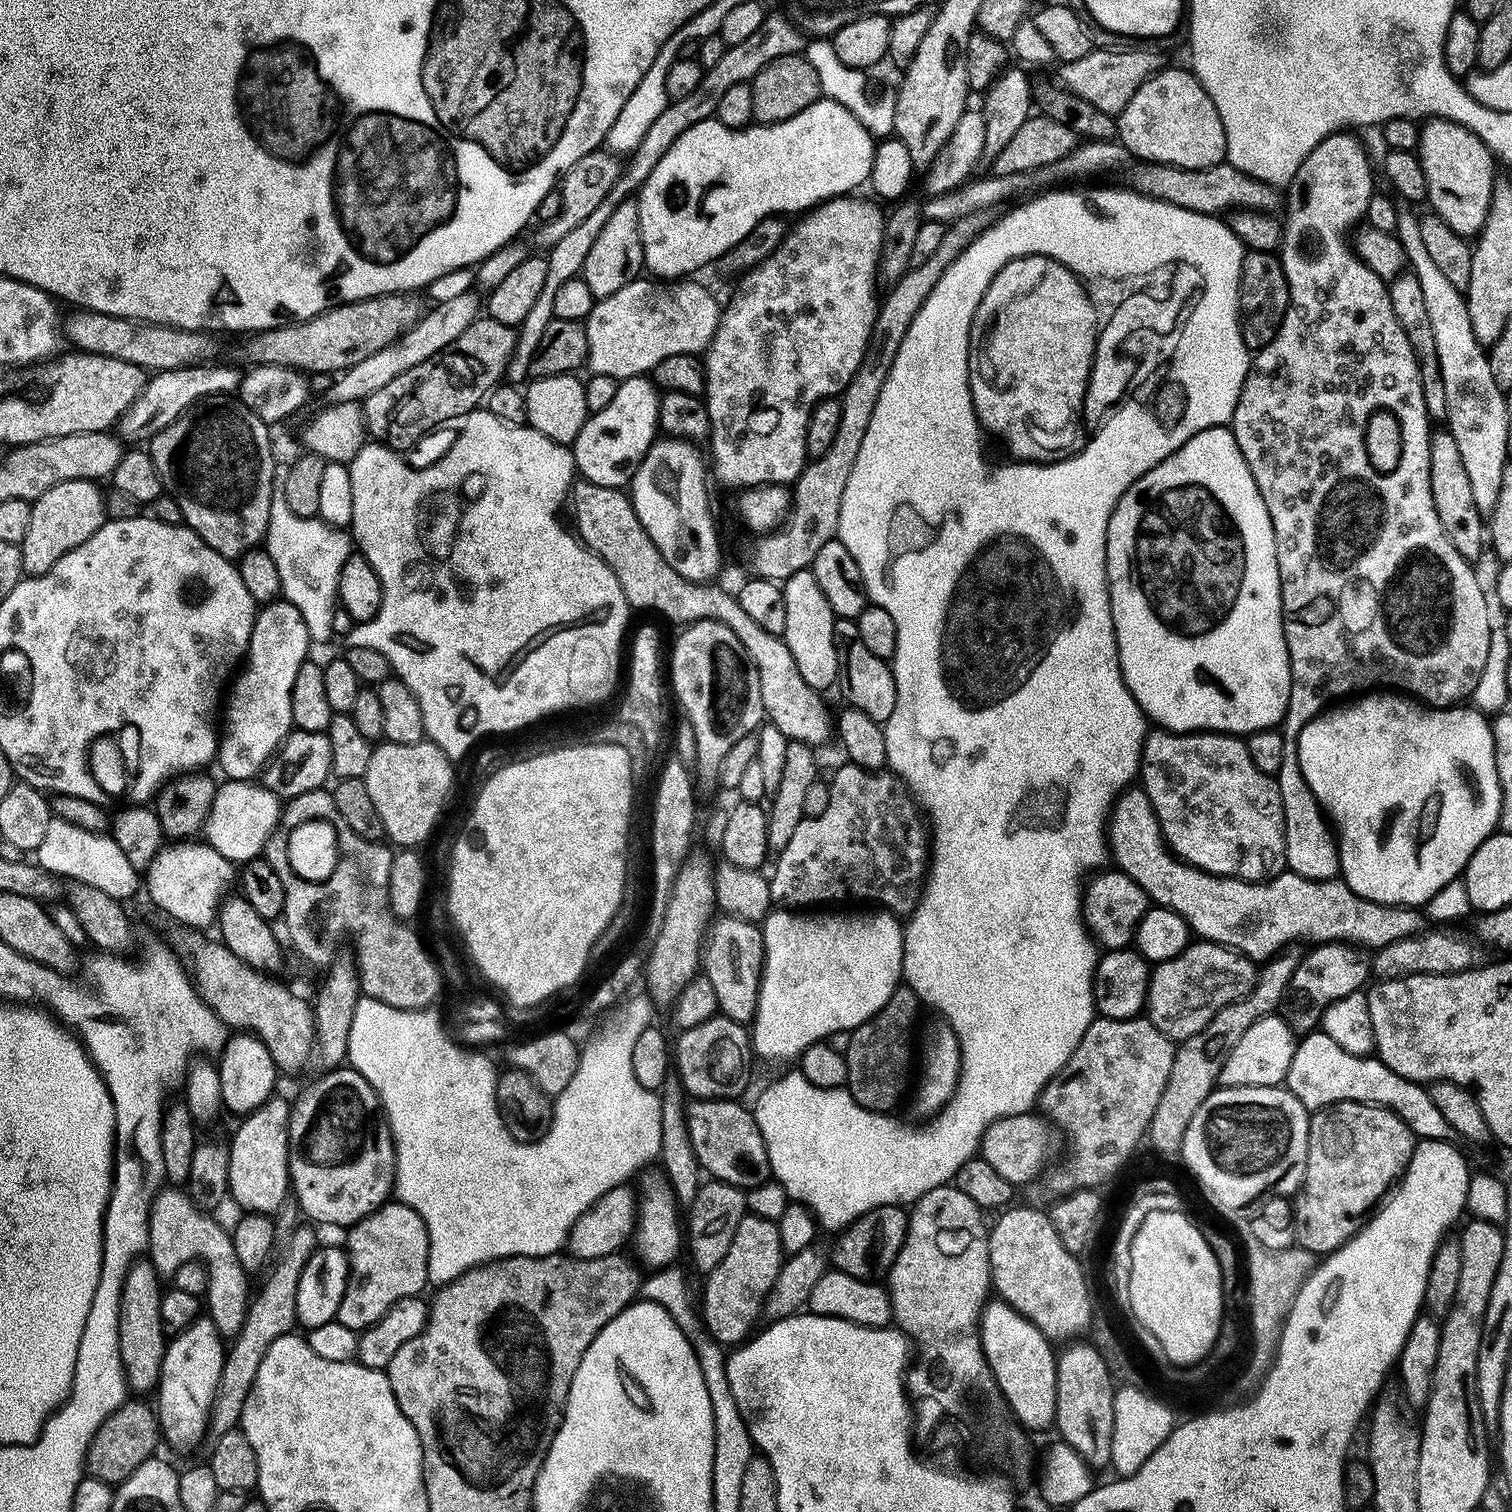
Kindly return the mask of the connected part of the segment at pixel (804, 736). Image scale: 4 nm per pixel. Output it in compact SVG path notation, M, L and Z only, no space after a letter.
M580 478L570 489L570 508L571 504L572 516L576 519L575 535L585 548L603 558L606 566L614 570L622 586L622 594L626 594L633 609L645 608L648 612L657 612L679 626L713 620L734 630L734 638L742 642L754 662L754 670L758 670L758 690L762 690L765 717L778 726L778 730L782 730L789 740L813 746L827 742L828 735L831 737L834 732L834 720L831 715L828 717L825 697L806 686L802 674L798 674L798 666L794 666L794 654L790 654L784 639L770 634L770 630L762 630L762 626L758 626L758 622L753 622L750 614L742 610L739 599L733 593L731 596L726 589L719 588L719 583L696 584L678 574L666 558L662 558L642 522L638 522L638 514L624 488L598 486Z

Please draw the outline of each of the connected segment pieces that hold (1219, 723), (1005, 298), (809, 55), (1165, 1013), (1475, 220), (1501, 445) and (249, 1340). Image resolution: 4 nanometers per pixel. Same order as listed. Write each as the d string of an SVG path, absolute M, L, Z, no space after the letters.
M1231 427L1207 428L1194 434L1194 438L1187 440L1178 451L1167 456L1162 462L1158 462L1158 466L1154 466L1146 474L1142 474L1142 478L1138 478L1138 482L1134 482L1130 486L1130 490L1126 490L1126 494L1122 494L1118 506L1114 506L1114 514L1110 514L1110 526L1106 530L1106 566L1108 567L1108 597L1112 607L1112 621L1114 622L1120 669L1130 694L1136 699L1138 706L1144 711L1144 715L1148 717L1149 721L1156 723L1157 720L1160 723L1157 725L1166 732L1222 732L1225 734L1253 734L1264 729L1275 729L1283 721L1292 693L1292 663L1284 637L1284 607L1280 601L1280 575L1278 574L1278 558L1274 542L1274 526L1270 522L1266 502L1262 502L1262 494L1258 494L1254 474L1250 474L1250 466L1246 462L1246 458L1242 458L1242 450L1238 450L1238 442L1234 438Z
M1023 256L1017 260L1011 260L1006 266L1002 266L1002 270L998 270L994 282L990 282L986 294L982 294L982 302L978 302L978 310L972 319L970 359L968 361L968 385L970 394L975 398L972 405L981 429L989 437L997 436L998 439L1005 440L1009 450L1020 460L1044 460L1043 462L1066 460L1085 443L1085 429L1082 427L1084 395L1092 373L1092 359L1096 353L1098 320L1096 324L1096 308L1092 305L1092 300L1083 286L1085 287L1081 277L1057 260L1052 260L1048 256Z
M813 37L804 45L802 55L814 66L818 73L821 93L829 100L846 106L858 118L869 133L876 138L889 137L894 131L894 114L896 113L896 92L893 89L874 88L868 84L868 74L859 68L850 67L836 56L831 39Z
M1193 942L1188 945L1188 948L1182 954L1178 954L1172 960L1167 960L1161 964L1155 965L1151 969L1148 978L1148 1002L1146 1005L1146 1019L1158 1029L1162 1034L1166 1034L1168 1039L1173 1042L1179 1042L1190 1038L1194 1034L1198 1034L1198 1030L1202 1030L1210 1022L1210 1018L1214 1018L1214 1014L1218 1014L1218 1010L1222 1010L1226 1006L1233 1004L1235 1000L1240 1000L1244 996L1250 994L1250 990L1256 984L1256 978L1258 975L1258 968L1253 961L1249 960L1248 957L1244 956L1240 952L1236 951L1235 948L1226 948L1223 944L1209 944L1207 942Z
M1428 118L1419 129L1418 155L1426 174L1427 203L1458 235L1472 238L1488 221L1488 207L1494 199L1496 168L1492 151L1460 124Z
M1397 203L1398 222L1394 234L1400 240L1411 275L1416 276L1418 286L1422 286L1426 318L1430 318L1430 327L1434 330L1436 357L1440 363L1442 382L1446 382L1446 428L1454 434L1454 442L1458 442L1458 451L1462 453L1462 463L1466 465L1466 474L1470 477L1474 493L1474 506L1478 506L1481 514L1491 514L1496 509L1498 490L1502 490L1502 470L1510 460L1510 436L1506 432L1504 405L1506 396L1498 382L1494 382L1494 374L1490 374L1485 345L1478 342L1470 326L1470 310L1465 293L1455 288L1442 275L1442 270L1434 266L1422 239L1417 213L1412 213L1408 208L1411 207L1407 203Z
M299 1226L293 1230L288 1240L283 1241L284 1249L280 1252L280 1261L276 1264L276 1272L269 1274L260 1293L255 1293L248 1306L246 1322L242 1330L231 1341L224 1354L224 1365L220 1375L221 1385L244 1384L247 1389L254 1386L254 1378L258 1378L258 1366L262 1366L262 1358L266 1358L266 1350L274 1346L278 1338L289 1335L297 1327L296 1303L298 1302L298 1278L306 1266L308 1259L316 1252L317 1229L312 1226Z

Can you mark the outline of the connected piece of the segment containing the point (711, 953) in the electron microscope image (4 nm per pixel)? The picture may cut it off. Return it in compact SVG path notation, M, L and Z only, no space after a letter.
M721 915L713 919L702 949L702 975L718 994L720 1012L734 1022L747 1025L756 1014L760 975L764 969L764 933L755 923Z

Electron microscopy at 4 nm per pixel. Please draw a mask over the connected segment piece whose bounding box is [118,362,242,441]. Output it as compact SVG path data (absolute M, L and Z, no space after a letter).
M216 363L191 364L189 368L175 368L169 372L155 373L145 383L139 398L120 417L118 432L121 433L119 432L119 435L125 441L132 440L135 436L146 435L147 437L149 434L159 432L161 428L170 426L170 422L177 420L187 408L192 407L199 400L207 400L210 396L228 396L235 393L240 387L241 369L227 368L224 364Z

